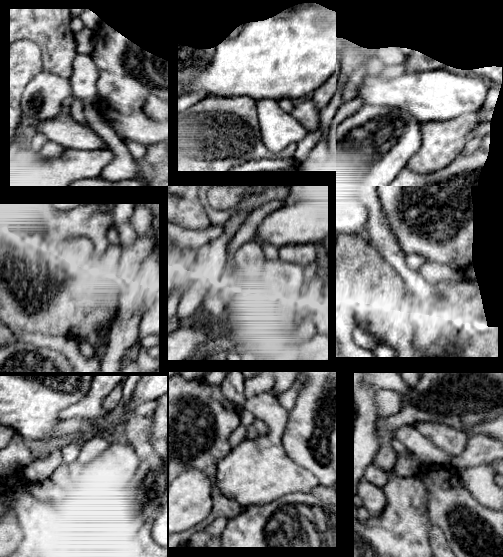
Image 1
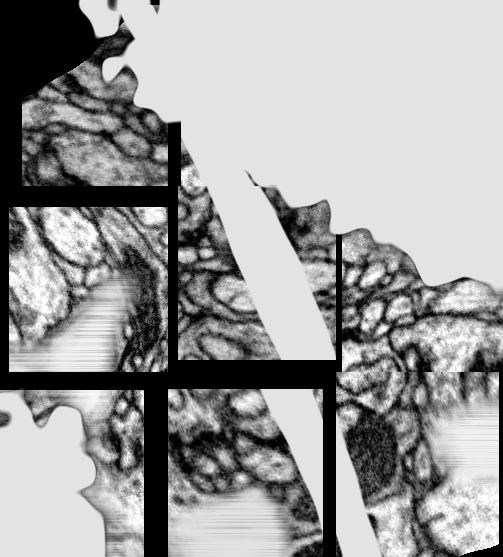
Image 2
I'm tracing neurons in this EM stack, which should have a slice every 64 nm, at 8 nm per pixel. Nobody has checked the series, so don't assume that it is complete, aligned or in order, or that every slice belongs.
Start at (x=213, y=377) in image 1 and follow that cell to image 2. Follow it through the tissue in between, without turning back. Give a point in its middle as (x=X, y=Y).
(x=186, y=253)

